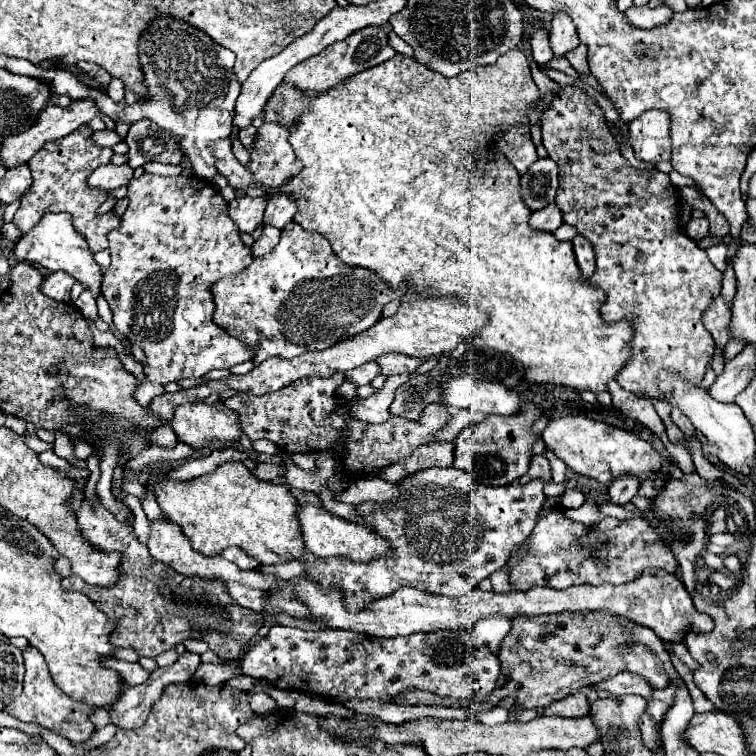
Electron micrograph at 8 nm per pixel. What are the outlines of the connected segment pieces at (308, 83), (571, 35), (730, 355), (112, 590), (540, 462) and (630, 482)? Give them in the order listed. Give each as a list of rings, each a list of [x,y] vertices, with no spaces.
[[[361,28],[361,32],[353,32],[353,36],[349,36],[349,40],[341,40],[341,42],[329,46],[325,52],[311,56],[311,58],[303,60],[301,64],[297,64],[295,68],[291,68],[285,76],[285,80],[291,80],[291,84],[295,84],[295,88],[307,90],[305,92],[307,96],[323,92],[361,70],[367,70],[371,66],[377,66],[377,64],[393,58],[397,52],[389,46],[387,36],[389,36],[387,28]]]
[[[553,12],[549,40],[555,56],[565,56],[565,52],[573,50],[579,44],[577,28],[573,28],[573,20],[569,20],[567,12]]]
[[[732,339],[727,344],[725,350],[723,351],[723,356],[725,356],[725,361],[732,360],[739,352],[745,348],[746,344],[742,340]]]
[[[99,500],[83,502],[77,514],[77,524],[81,536],[85,538],[85,542],[89,542],[89,546],[103,552],[121,552],[119,578],[107,588],[89,586],[81,582],[79,576],[69,576],[61,580],[61,586],[67,592],[79,590],[87,594],[101,612],[105,612],[111,620],[119,622],[115,632],[109,634],[109,642],[113,642],[115,648],[129,646],[137,648],[141,656],[155,658],[157,654],[175,648],[175,644],[187,638],[197,638],[205,640],[217,656],[237,658],[243,644],[263,626],[265,618],[233,602],[221,584],[207,582],[203,578],[181,576],[169,566],[153,560],[147,546],[143,546],[135,538],[133,528],[115,520],[115,516],[107,512]]]
[[[537,454],[537,456],[533,456],[531,468],[529,468],[529,472],[525,476],[521,476],[519,484],[527,484],[527,482],[531,482],[535,478],[543,478],[546,482],[550,482],[552,480],[551,476],[552,472],[549,460],[545,458],[545,454]]]
[[[625,474],[625,476],[619,476],[617,480],[613,480],[609,484],[609,496],[615,504],[627,504],[631,502],[631,498],[637,494],[639,490],[639,478],[633,476],[633,474]]]

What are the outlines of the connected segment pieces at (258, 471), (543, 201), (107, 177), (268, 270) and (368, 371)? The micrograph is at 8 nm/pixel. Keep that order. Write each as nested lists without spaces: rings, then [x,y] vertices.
[[[257,464],[257,468],[253,470],[253,476],[257,480],[275,480],[277,476],[285,474],[285,466],[277,466],[277,464]]]
[[[551,158],[537,160],[521,176],[521,198],[531,212],[545,208],[557,194],[557,164]]]
[[[105,164],[105,166],[97,168],[87,178],[87,184],[89,184],[89,188],[95,188],[95,190],[109,194],[121,186],[127,186],[131,178],[133,178],[133,168],[129,164],[121,164],[121,166]]]
[[[289,222],[281,232],[281,242],[269,254],[253,258],[243,272],[215,282],[211,286],[211,294],[217,306],[215,324],[229,332],[229,336],[243,340],[243,344],[253,352],[251,362],[259,366],[271,356],[291,360],[305,352],[331,348],[343,338],[353,338],[359,332],[365,332],[377,324],[383,308],[391,300],[401,300],[407,294],[407,288],[391,290],[375,272],[341,262],[337,254],[333,254],[329,240],[321,234],[307,232],[297,222]]]
[[[367,362],[367,364],[363,364],[361,368],[357,368],[357,370],[353,370],[353,372],[347,372],[345,376],[347,376],[347,380],[363,386],[363,384],[371,384],[371,380],[373,380],[375,376],[379,376],[379,374],[381,374],[381,366],[379,366],[377,362]]]

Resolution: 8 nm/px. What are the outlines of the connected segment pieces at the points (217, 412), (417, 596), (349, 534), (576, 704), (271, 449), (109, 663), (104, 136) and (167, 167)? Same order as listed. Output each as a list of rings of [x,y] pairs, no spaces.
[[[215,402],[211,406],[199,404],[181,404],[175,410],[171,422],[177,438],[189,444],[195,450],[219,448],[223,442],[237,444],[241,440],[241,422],[237,412],[225,408],[225,404]]]
[[[657,568],[645,570],[635,582],[631,584],[601,584],[601,586],[571,586],[567,590],[553,590],[553,588],[533,588],[527,592],[511,590],[509,594],[495,594],[495,592],[483,592],[481,588],[473,588],[473,592],[467,592],[465,596],[433,596],[431,592],[421,592],[419,588],[399,588],[397,592],[383,596],[381,600],[373,600],[369,608],[361,608],[361,612],[349,612],[345,604],[341,604],[341,592],[333,588],[333,592],[321,592],[313,580],[305,580],[305,576],[293,578],[293,584],[297,584],[297,596],[309,604],[309,622],[321,622],[329,628],[341,628],[341,630],[355,630],[369,636],[407,636],[415,632],[431,632],[439,628],[455,630],[465,628],[471,630],[477,620],[489,614],[503,614],[503,616],[541,616],[541,614],[559,614],[559,612],[591,612],[591,610],[609,610],[617,616],[623,616],[631,622],[637,622],[641,626],[651,628],[663,642],[675,644],[685,638],[689,630],[697,632],[709,632],[713,628],[713,620],[707,614],[701,614],[695,610],[691,596],[687,594],[683,582],[669,574],[661,572]]]
[[[303,504],[299,510],[299,520],[301,520],[301,530],[303,530],[307,550],[319,558],[349,556],[349,560],[379,560],[381,556],[389,554],[389,540],[381,540],[381,536],[377,536],[377,532],[363,528],[359,524],[347,522],[347,520],[327,512],[323,506]]]
[[[577,690],[571,696],[565,696],[557,702],[553,702],[549,708],[545,708],[545,716],[561,716],[561,718],[581,718],[589,714],[589,700],[587,696]]]
[[[260,439],[253,442],[253,447],[258,453],[264,453],[264,454],[276,454],[279,451],[278,446],[267,440],[267,439]]]
[[[105,658],[105,660],[101,660],[101,664],[103,664],[105,668],[117,670],[117,674],[121,676],[121,680],[123,680],[125,686],[143,684],[143,682],[149,678],[149,672],[143,670],[137,662],[127,662],[117,658]]]
[[[105,128],[105,130],[93,132],[93,142],[95,142],[97,146],[101,146],[101,148],[103,148],[103,146],[109,146],[109,148],[111,148],[111,146],[115,146],[117,142],[121,142],[121,138],[119,138],[113,130],[107,130],[107,128]]]
[[[148,162],[144,165],[145,172],[160,176],[178,176],[183,170],[182,163],[178,165]]]

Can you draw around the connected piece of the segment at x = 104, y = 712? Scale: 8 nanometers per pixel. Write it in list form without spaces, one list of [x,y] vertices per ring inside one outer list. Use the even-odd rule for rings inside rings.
[[[105,706],[105,708],[97,708],[93,714],[91,714],[91,722],[93,724],[97,724],[97,728],[103,728],[103,726],[107,726],[111,720],[109,720],[109,706]]]

